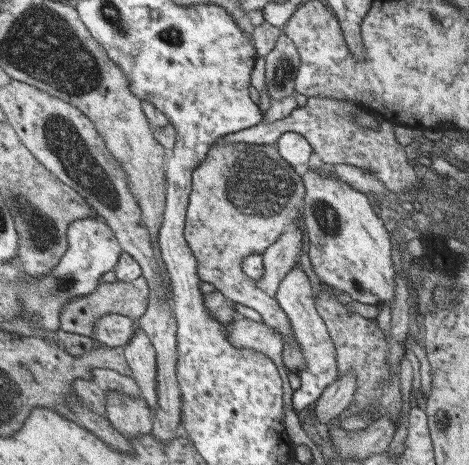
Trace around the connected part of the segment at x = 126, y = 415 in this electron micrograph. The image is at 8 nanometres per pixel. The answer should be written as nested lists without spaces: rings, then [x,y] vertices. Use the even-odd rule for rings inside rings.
[[[109,392],[105,409],[105,417],[123,437],[133,439],[150,433],[153,411],[141,395],[131,397]]]

